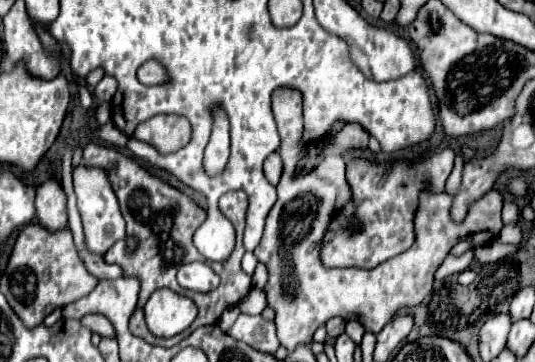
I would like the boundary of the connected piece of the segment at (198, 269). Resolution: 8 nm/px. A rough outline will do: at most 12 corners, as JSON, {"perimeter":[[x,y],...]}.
{"perimeter":[[205,262],[180,266],[181,287],[209,292],[220,283]]}

